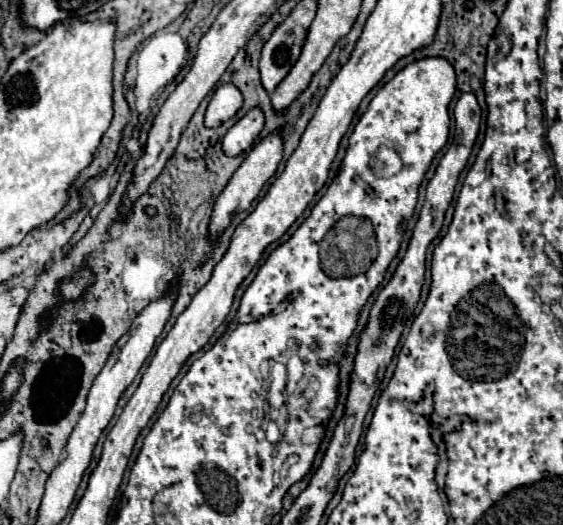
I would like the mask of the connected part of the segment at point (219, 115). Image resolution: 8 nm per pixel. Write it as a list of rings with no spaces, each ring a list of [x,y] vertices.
[[[220,84],[204,114],[204,126],[206,128],[218,128],[222,122],[230,120],[242,106],[242,94],[234,84]]]

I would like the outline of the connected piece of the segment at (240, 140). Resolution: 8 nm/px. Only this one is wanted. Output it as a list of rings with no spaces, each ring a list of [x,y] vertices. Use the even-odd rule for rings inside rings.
[[[250,108],[224,136],[224,152],[228,156],[238,156],[248,150],[264,128],[264,112],[262,108]]]

